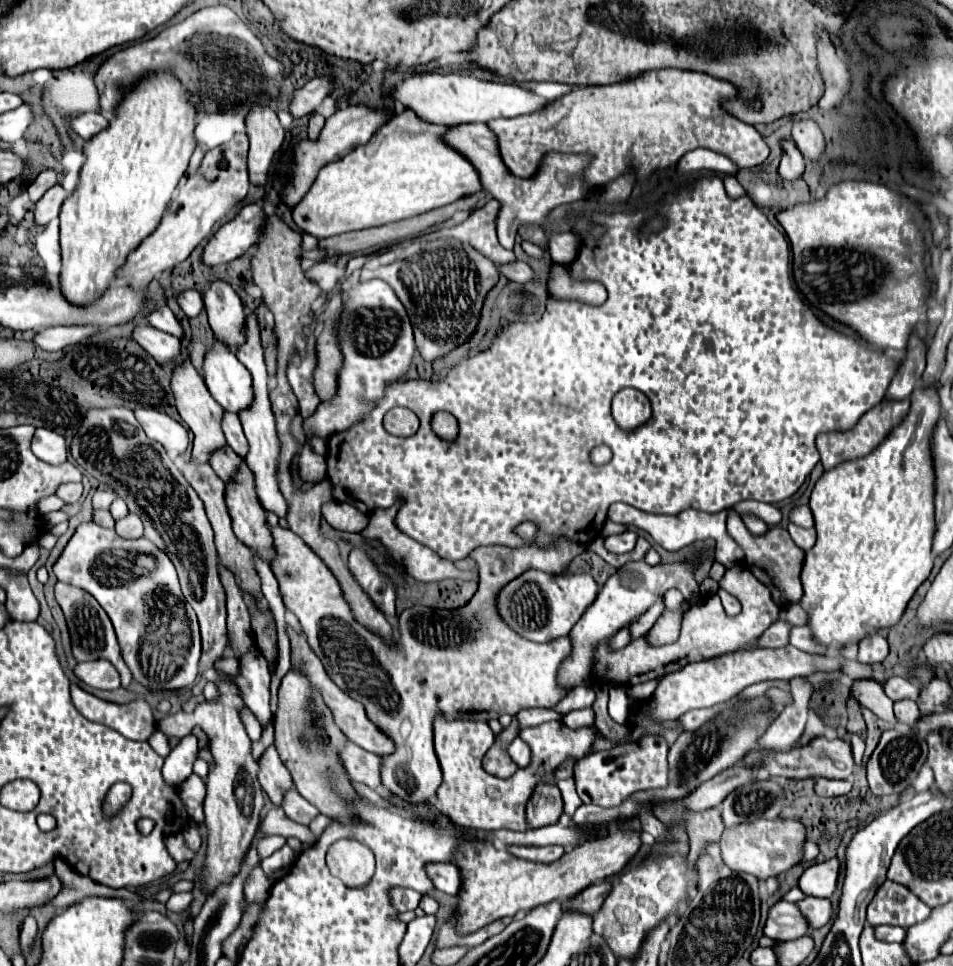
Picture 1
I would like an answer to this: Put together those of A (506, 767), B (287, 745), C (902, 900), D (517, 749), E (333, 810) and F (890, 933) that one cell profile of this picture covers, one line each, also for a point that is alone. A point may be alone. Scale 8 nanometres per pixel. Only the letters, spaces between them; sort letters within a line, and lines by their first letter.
A
B E
C
D
F

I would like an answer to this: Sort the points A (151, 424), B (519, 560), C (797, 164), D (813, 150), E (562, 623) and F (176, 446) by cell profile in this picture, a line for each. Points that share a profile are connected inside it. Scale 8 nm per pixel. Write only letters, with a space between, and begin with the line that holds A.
A F
B
C
D
E

